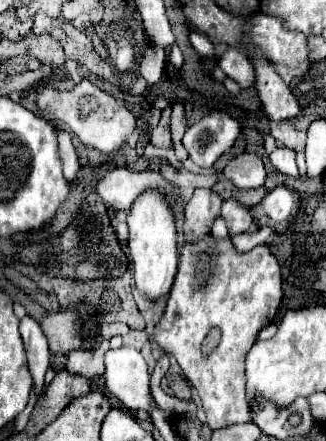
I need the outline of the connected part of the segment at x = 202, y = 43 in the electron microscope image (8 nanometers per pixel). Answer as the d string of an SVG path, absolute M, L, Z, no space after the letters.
M191 31L189 39L191 39L193 49L195 49L199 55L209 55L209 57L215 57L215 47L213 47L213 41L211 41L209 37L205 37L205 35L201 35L201 33Z

